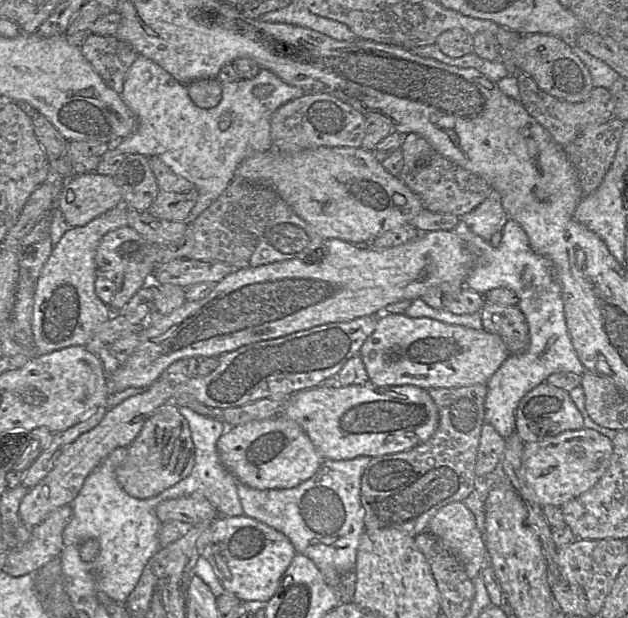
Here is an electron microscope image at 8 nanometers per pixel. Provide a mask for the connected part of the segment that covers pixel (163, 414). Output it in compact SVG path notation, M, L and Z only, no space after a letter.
M174 403L158 408L127 446L128 454L115 470L116 479L131 497L148 499L187 477L195 464L195 447L186 419Z

